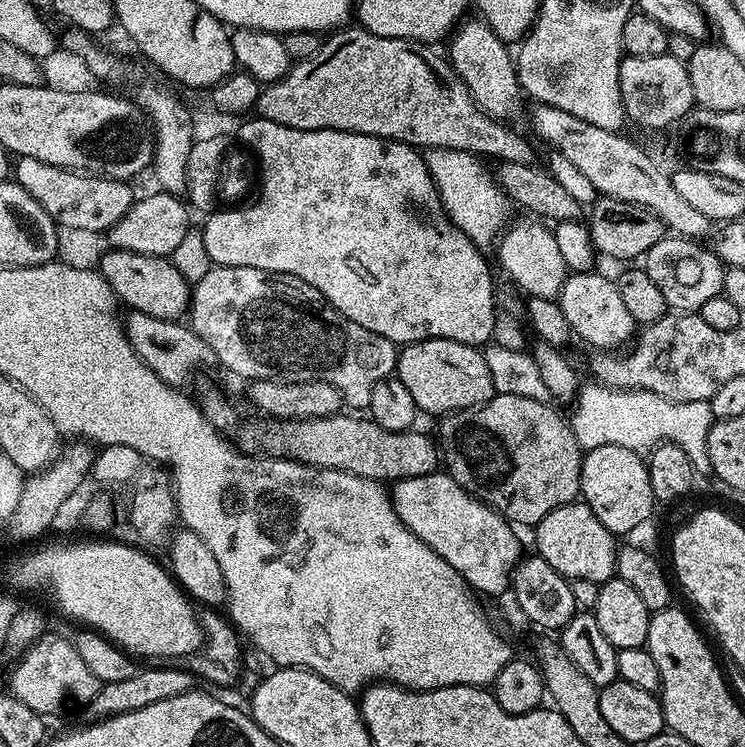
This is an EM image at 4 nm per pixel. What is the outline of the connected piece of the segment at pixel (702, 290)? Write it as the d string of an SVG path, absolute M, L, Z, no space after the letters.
M675 234L665 235L642 257L642 266L650 274L650 279L662 290L669 309L680 314L699 313L702 302L721 295L724 291L725 263L711 247L703 248L703 243L692 238Z

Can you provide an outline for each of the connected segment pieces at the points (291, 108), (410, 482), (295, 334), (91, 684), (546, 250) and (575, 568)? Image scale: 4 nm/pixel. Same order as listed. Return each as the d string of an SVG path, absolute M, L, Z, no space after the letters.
M359 26L347 28L333 31L321 43L318 54L295 61L282 79L267 85L258 98L255 115L259 119L278 122L282 126L298 130L333 128L397 140L410 144L417 150L449 148L455 152L471 152L473 156L487 158L492 162L537 163L538 158L531 142L522 133L515 132L510 125L503 124L503 119L483 112L476 105L476 99L472 97L460 75L441 53L440 57L435 52L435 47L421 44L419 40L370 34Z
M437 470L419 476L397 480L391 485L390 499L398 518L417 536L430 550L434 550L458 573L465 584L477 593L485 592L488 596L500 596L509 591L512 583L512 572L522 559L520 540L516 537L517 529L499 516L489 504L483 504L476 496L471 496L447 471Z
M213 266L191 289L191 316L190 327L192 331L198 334L198 338L202 338L202 342L206 342L206 346L212 351L213 357L217 361L220 359L222 367L229 368L236 376L241 376L244 382L251 382L253 380L289 380L290 382L317 380L318 382L326 382L330 386L334 386L334 390L338 390L341 401L347 407L348 404L352 407L349 409L364 410L367 409L370 402L370 394L374 394L374 386L378 386L378 382L389 379L396 370L397 345L391 344L386 338L382 338L382 334L374 334L370 330L366 330L366 326L358 326L358 322L350 322L341 312L331 308L328 305L326 297L318 290L314 290L314 286L310 286L290 274L267 272L266 270L247 268L246 266Z
M45 634L24 649L22 655L15 661L12 668L12 677L8 684L11 695L17 696L30 710L40 713L41 716L51 717L51 712L60 712L67 704L83 706L94 698L100 688L100 681L90 674L86 662L78 658L78 650L71 639L63 640L60 636Z
M524 219L528 220L522 221L521 224L513 223L499 237L500 264L504 267L505 274L524 291L525 297L537 296L555 300L559 297L562 286L570 275L562 253L558 251L555 231L539 219Z
M573 502L550 510L550 514L546 514L546 518L535 525L534 532L535 551L546 562L550 562L550 566L554 566L558 574L567 576L569 581L589 580L602 585L616 576L617 537L606 530L602 522L598 522L594 510L590 510L588 504Z

